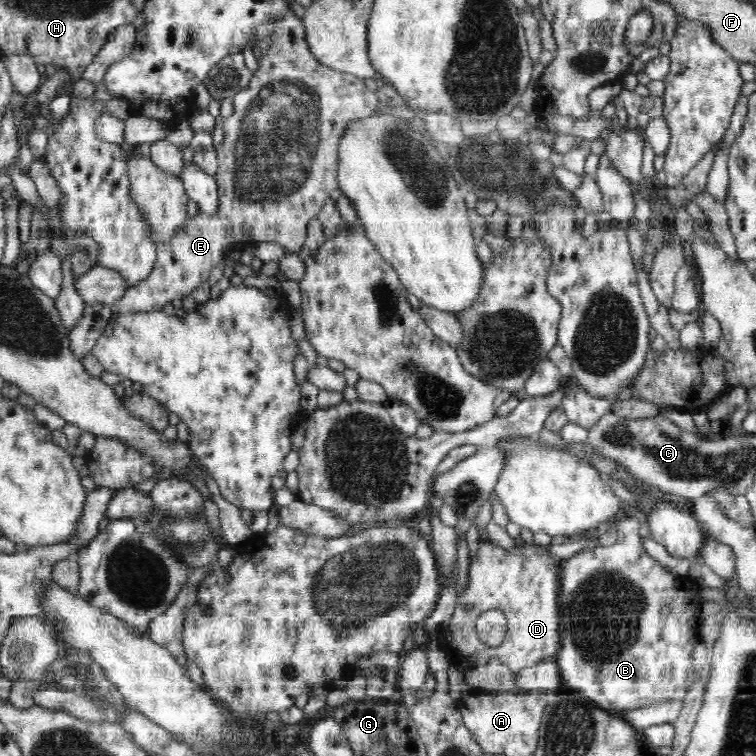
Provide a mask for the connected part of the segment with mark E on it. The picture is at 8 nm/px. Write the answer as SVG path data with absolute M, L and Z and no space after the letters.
M294 13L284 18L278 18L274 24L274 32L270 34L270 46L268 50L262 49L262 56L258 59L259 70L250 78L248 86L244 90L240 90L233 98L234 112L233 115L223 118L223 141L215 147L218 157L218 170L215 174L217 180L218 193L218 212L213 217L208 214L199 212L196 216L190 216L178 229L172 240L166 243L156 243L157 258L156 265L152 274L146 280L142 280L140 284L132 286L125 292L125 295L111 308L114 315L126 314L126 312L150 312L162 311L162 308L168 302L176 299L186 298L194 289L199 289L200 286L209 280L212 268L216 267L220 260L224 257L224 252L236 243L251 242L258 244L261 242L274 242L280 244L286 254L298 254L302 246L305 245L308 234L308 224L312 220L318 219L318 212L322 210L324 204L331 200L330 195L338 188L338 147L342 133L346 128L346 124L350 120L360 120L360 118L370 117L377 106L381 106L376 93L370 91L364 81L357 76L346 72L338 72L333 68L324 66L310 50L310 45L306 41L304 32L304 23Z

